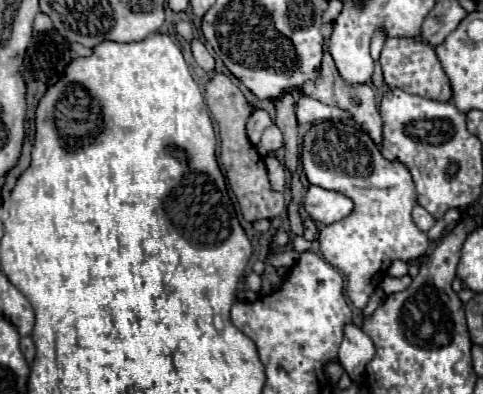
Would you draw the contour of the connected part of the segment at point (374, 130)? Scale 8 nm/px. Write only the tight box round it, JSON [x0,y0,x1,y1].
[298,42,382,144]

